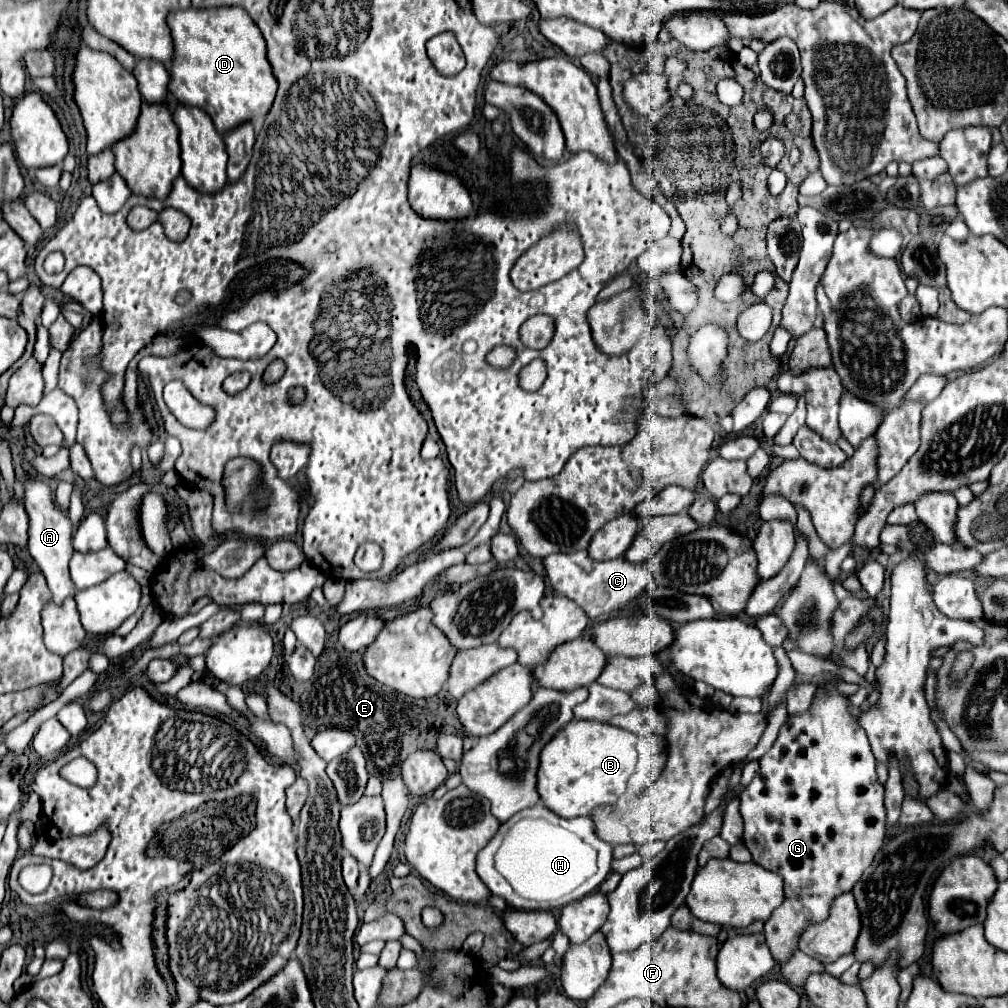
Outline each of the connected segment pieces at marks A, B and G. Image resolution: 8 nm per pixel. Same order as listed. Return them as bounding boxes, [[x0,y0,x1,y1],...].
[[25,479,77,605],[537,719,639,819],[739,675,887,965]]

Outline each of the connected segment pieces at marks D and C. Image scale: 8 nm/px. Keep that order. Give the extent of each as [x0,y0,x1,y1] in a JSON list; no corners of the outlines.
[[167,7,277,135],[541,551,653,619]]

